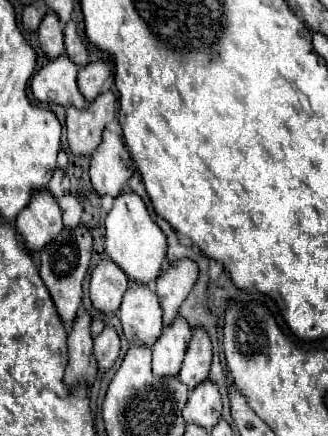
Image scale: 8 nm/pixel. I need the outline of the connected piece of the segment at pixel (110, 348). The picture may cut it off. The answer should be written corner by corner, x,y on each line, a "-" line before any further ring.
105,326
105,330
95,338
95,358
99,362
99,370
109,370
119,356
121,338
115,328

